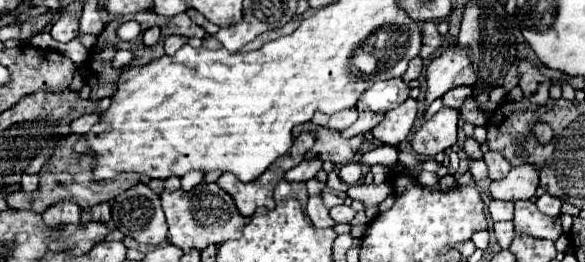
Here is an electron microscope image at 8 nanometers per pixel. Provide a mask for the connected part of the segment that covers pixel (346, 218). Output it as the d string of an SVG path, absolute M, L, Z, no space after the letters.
M338 205L334 209L330 209L330 217L336 221L336 223L350 223L352 217L354 217L354 209L348 207L348 205Z

